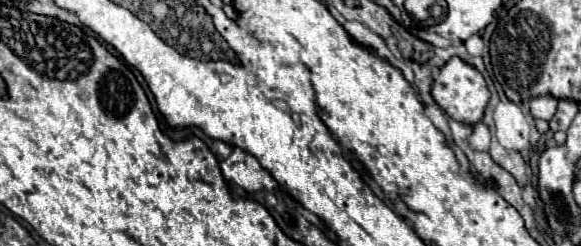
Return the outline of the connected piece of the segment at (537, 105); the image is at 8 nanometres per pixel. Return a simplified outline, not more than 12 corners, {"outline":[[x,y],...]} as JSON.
{"outline":[[553,97],[531,99],[531,115],[551,121],[559,101]]}

